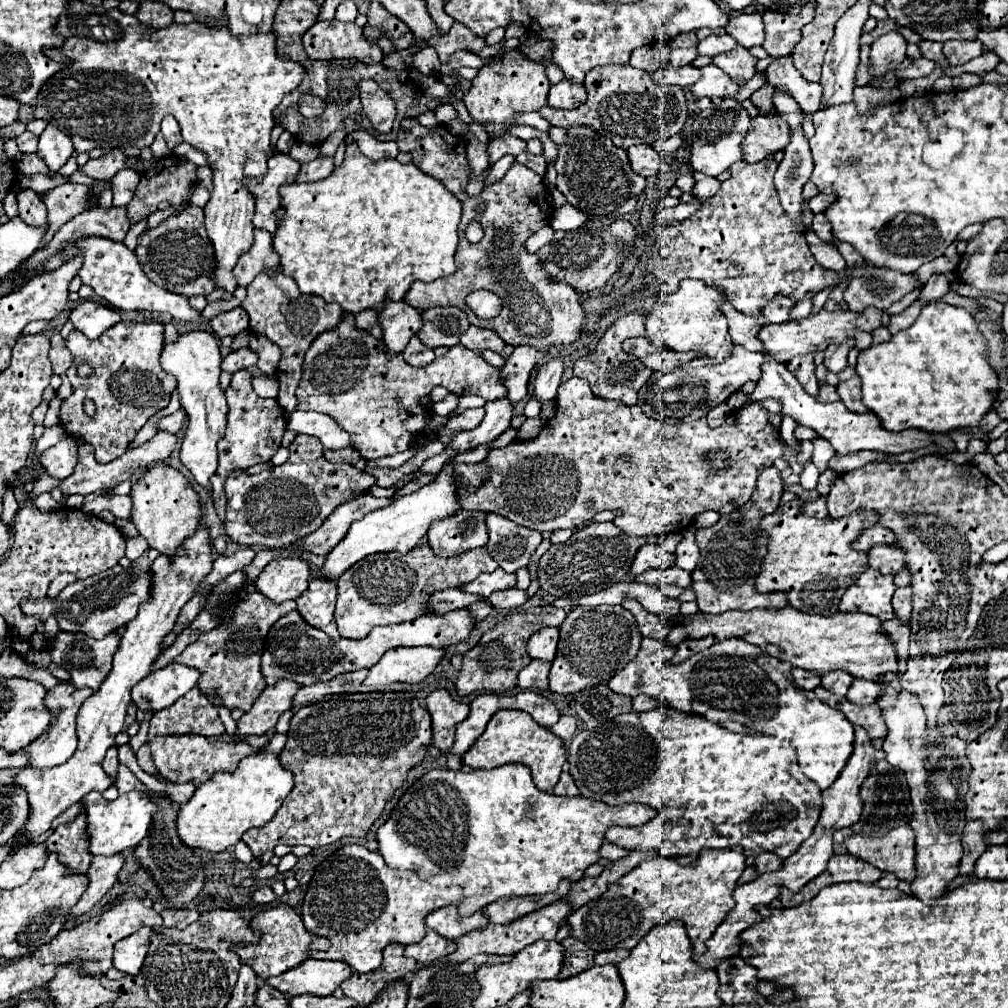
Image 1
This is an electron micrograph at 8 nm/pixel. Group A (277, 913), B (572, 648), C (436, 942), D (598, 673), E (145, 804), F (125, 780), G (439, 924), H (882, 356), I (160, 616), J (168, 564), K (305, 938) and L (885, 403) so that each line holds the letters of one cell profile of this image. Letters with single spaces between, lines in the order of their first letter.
A K
B D
C
E
F
G
H L
I J

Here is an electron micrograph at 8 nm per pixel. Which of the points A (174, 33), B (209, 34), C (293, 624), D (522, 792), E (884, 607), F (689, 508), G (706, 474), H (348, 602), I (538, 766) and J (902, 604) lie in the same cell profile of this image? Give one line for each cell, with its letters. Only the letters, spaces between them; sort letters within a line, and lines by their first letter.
A B
C
D
E
F G
H
I
J

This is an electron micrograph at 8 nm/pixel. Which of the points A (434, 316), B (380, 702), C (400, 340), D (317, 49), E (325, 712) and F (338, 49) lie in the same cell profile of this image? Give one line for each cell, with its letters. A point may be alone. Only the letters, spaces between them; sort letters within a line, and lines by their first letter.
A
B E
C
D F

